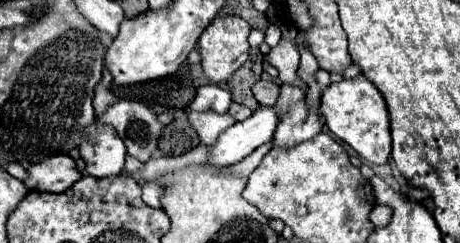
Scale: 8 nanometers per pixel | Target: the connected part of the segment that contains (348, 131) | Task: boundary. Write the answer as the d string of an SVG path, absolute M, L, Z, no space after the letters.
M363 74L355 78L345 78L341 82L333 82L323 90L321 96L321 114L329 130L347 142L361 158L371 164L387 164L391 156L391 128L389 128L389 112L383 94L371 84Z

